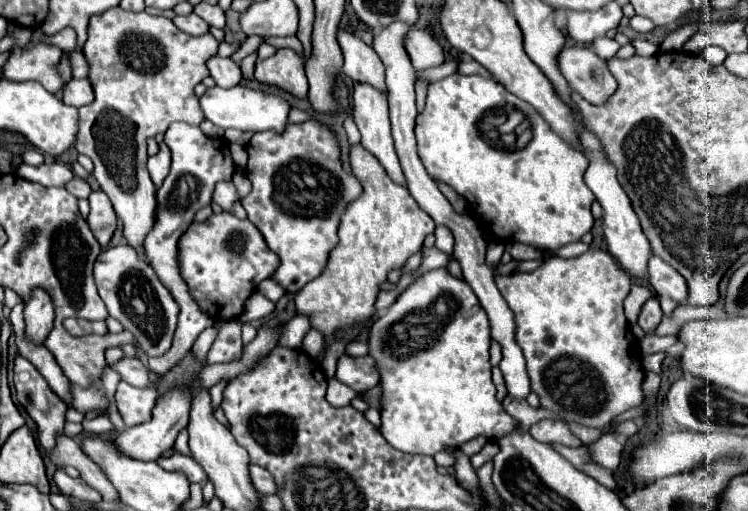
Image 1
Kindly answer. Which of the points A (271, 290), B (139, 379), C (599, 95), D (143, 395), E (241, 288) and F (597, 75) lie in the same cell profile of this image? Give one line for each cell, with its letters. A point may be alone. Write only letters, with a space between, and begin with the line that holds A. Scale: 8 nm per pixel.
A
B
C F
D
E

